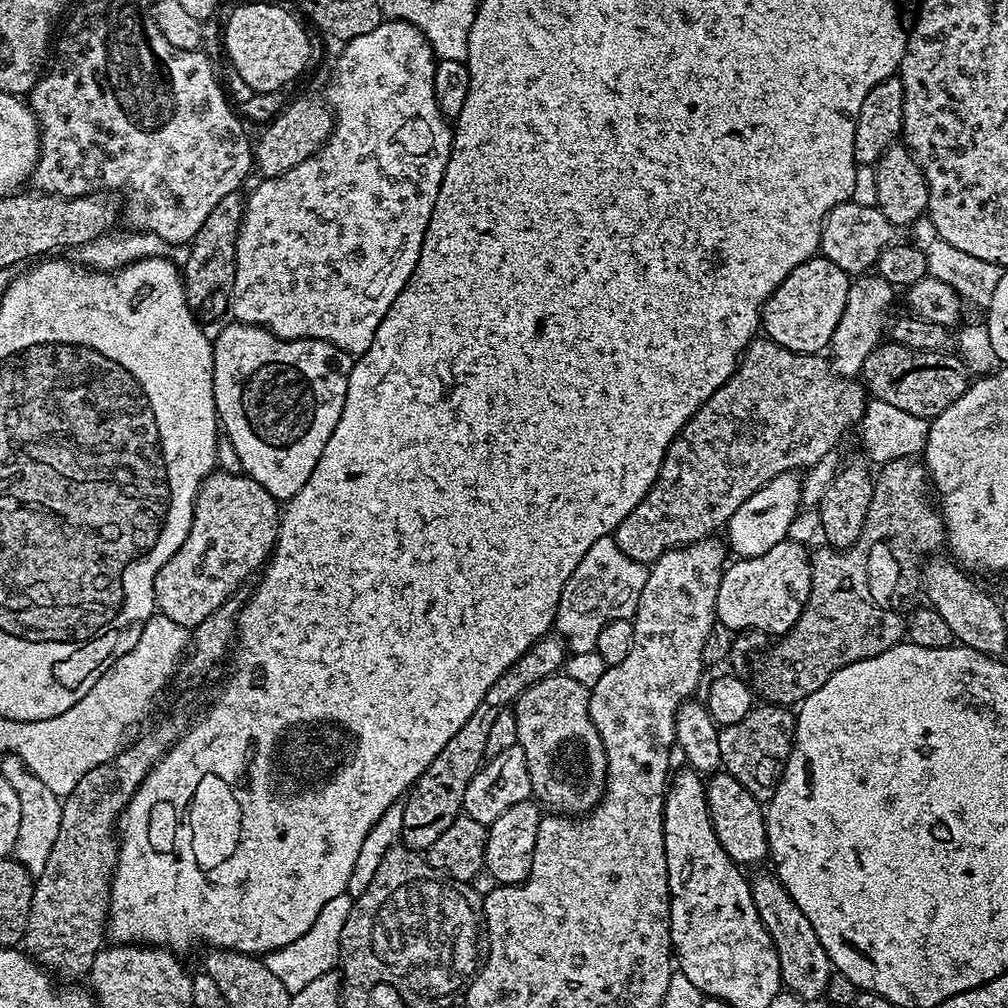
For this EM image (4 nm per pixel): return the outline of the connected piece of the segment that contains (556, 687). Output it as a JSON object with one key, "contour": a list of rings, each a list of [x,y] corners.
{"contour":[[[565,674],[548,676],[530,686],[514,701],[518,738],[526,754],[526,770],[530,770],[532,796],[545,809],[556,814],[587,814],[600,803],[602,785],[606,780],[604,743],[588,713],[589,689]]]}

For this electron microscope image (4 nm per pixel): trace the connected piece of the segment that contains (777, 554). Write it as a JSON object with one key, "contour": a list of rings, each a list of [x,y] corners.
{"contour":[[[784,539],[760,557],[729,563],[718,586],[716,619],[733,630],[756,628],[767,634],[789,632],[798,622],[804,604],[812,593],[810,552],[797,541]]]}

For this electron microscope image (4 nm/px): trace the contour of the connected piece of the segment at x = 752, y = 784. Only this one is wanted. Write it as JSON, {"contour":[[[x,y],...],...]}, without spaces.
{"contour":[[[765,703],[753,707],[741,721],[719,729],[718,750],[723,771],[744,784],[753,796],[767,802],[772,799],[776,783],[784,773],[784,763],[796,741],[796,718],[787,707]]]}

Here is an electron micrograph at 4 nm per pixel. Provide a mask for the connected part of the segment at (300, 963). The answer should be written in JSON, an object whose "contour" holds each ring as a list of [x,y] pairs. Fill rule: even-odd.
{"contour":[[[347,894],[330,898],[330,902],[322,906],[318,918],[314,918],[314,926],[310,926],[310,930],[306,930],[302,938],[294,938],[290,946],[276,948],[263,957],[265,966],[280,979],[288,992],[297,992],[310,986],[314,978],[322,978],[322,974],[333,971],[339,965],[342,926],[346,926],[346,918],[350,918],[353,903],[353,897]]]}

